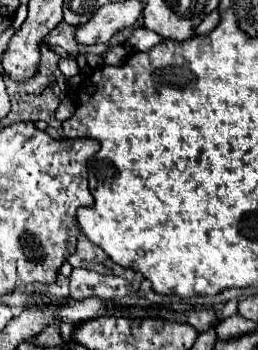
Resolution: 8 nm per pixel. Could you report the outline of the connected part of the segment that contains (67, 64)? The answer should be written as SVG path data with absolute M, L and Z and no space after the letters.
M62 58L59 62L59 68L66 77L72 77L80 73L77 62L70 58Z

